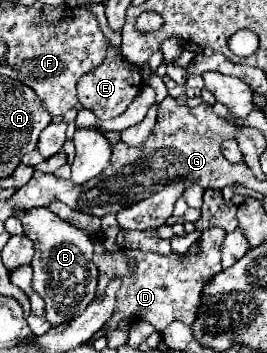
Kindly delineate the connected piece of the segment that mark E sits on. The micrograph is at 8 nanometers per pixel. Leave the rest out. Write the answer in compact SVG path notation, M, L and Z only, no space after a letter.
M108 45L104 63L100 67L94 67L88 75L82 75L80 83L76 85L80 105L84 109L94 111L98 119L112 119L112 117L122 115L128 109L128 105L136 99L136 95L140 93L142 87L144 87L144 81L142 81L140 69L136 65L128 63L122 57L120 49L114 47L114 45Z

